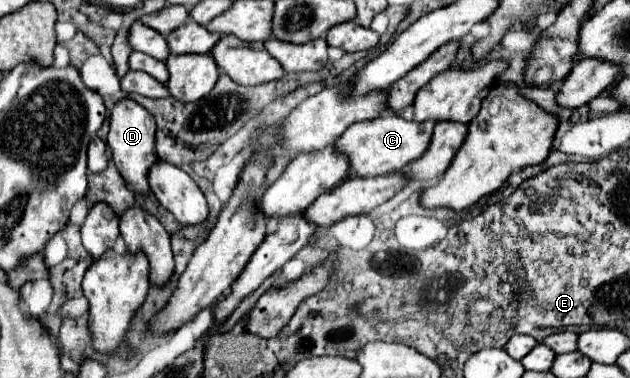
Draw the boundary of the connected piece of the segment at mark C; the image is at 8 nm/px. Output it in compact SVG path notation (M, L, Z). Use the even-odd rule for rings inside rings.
M383 114L375 120L363 120L349 126L331 146L349 160L349 174L359 178L387 176L391 172L401 172L409 162L417 160L429 146L433 134L431 122L405 122L401 116Z

